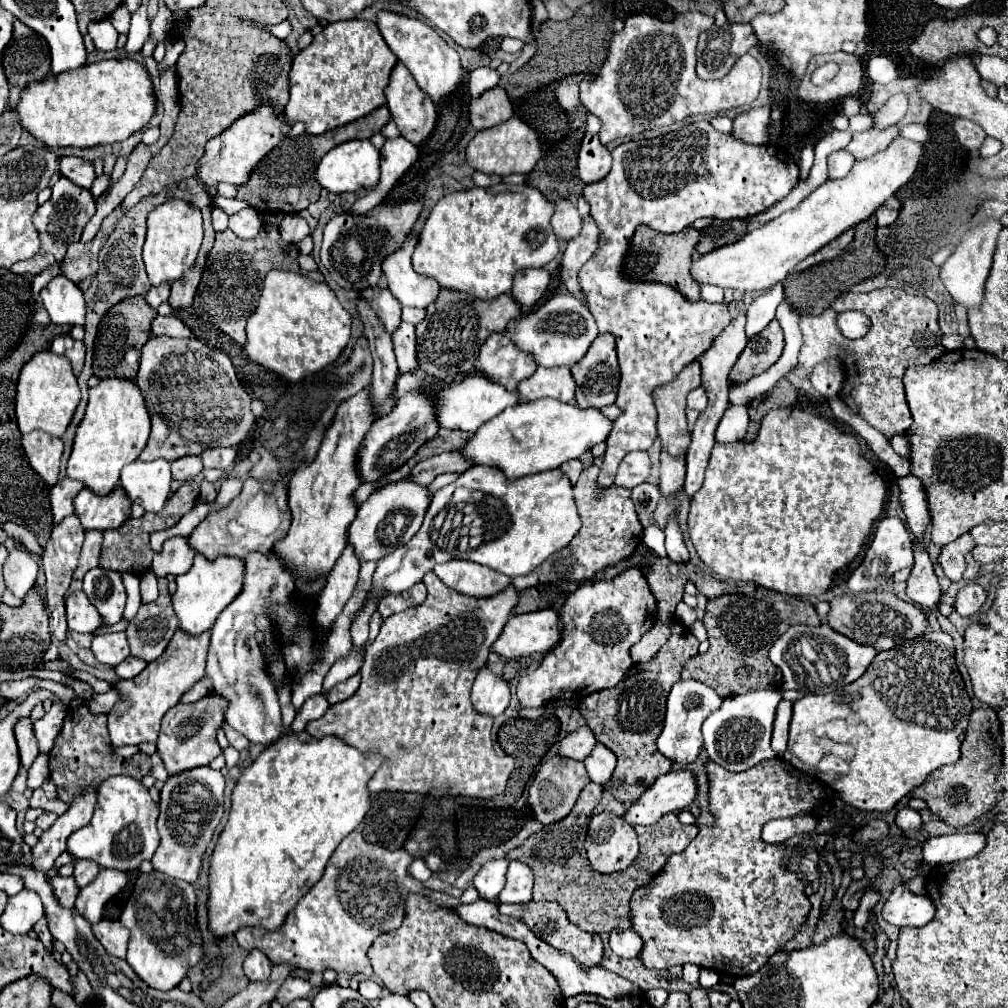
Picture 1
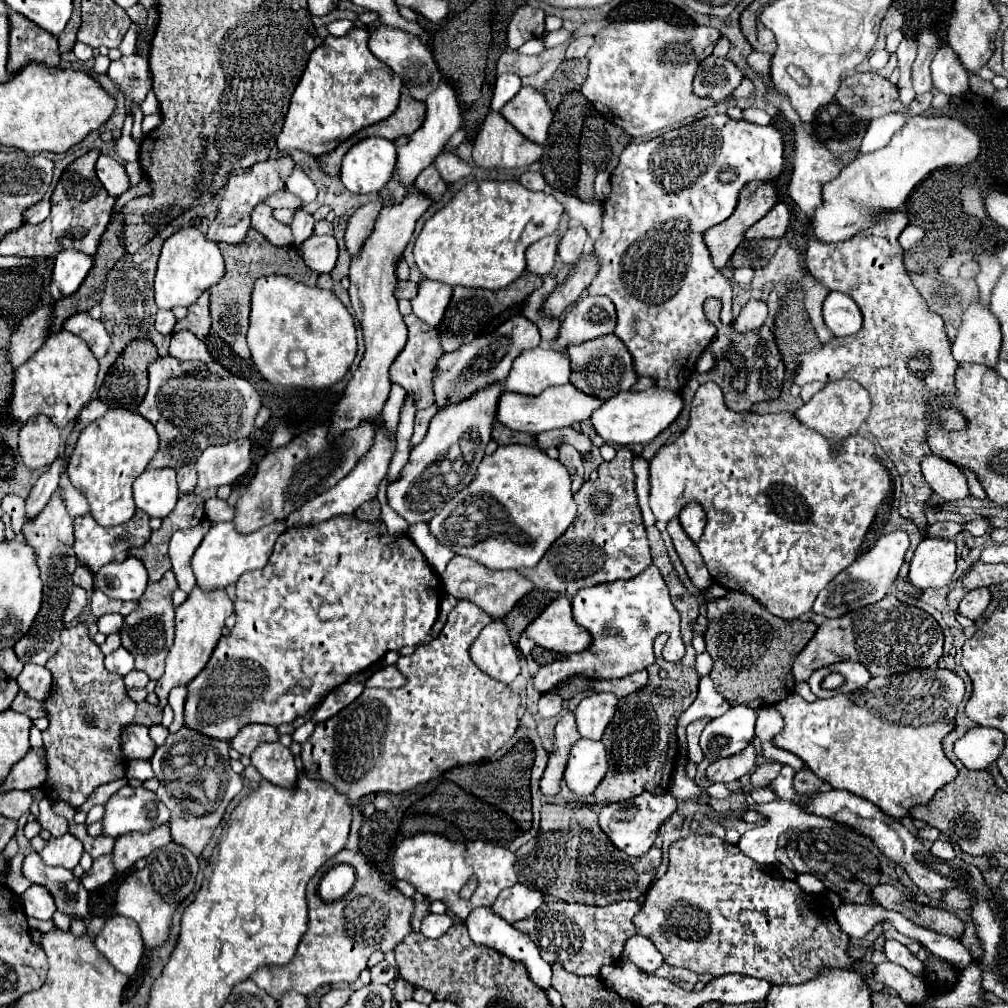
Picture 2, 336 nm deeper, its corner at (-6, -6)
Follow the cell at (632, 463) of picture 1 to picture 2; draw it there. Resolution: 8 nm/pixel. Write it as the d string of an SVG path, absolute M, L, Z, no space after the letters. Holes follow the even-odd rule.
M717 384L699 386L699 390L697 390L697 394L695 394L695 398L691 402L691 420L689 420L687 430L681 436L677 436L671 444L665 444L665 446L659 448L655 452L655 456L651 458L651 462L649 462L649 468L651 468L649 504L651 504L651 510L653 510L655 518L661 520L661 522L667 522L669 518L677 516L679 510L685 504L697 500L707 512L707 524L697 547L701 556L703 556L703 560L705 560L705 564L707 564L709 574L713 576L713 580L717 584L725 586L727 590L741 590L741 592L747 592L747 594L755 596L771 614L775 614L775 616L779 616L783 620L793 620L793 618L799 618L801 614L809 612L813 600L817 598L817 594L839 572L843 572L849 564L853 564L857 560L859 546L861 546L861 542L863 542L863 538L865 538L865 534L867 534L879 506L883 504L883 500L887 498L887 494L891 492L891 486L893 486L887 468L877 460L875 448L873 448L873 444L869 440L855 434L855 436L849 436L847 440L843 440L839 444L839 448L835 450L833 444L825 436L821 436L815 430L807 428L803 422L799 422L789 412L781 412L781 414L753 414L753 412L735 414L729 408L725 408L723 392L721 392L721 388L717 388Z

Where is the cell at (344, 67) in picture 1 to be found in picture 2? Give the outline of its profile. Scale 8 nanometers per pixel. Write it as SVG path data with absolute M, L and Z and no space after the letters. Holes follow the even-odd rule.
M353 26L345 36L327 36L307 62L293 92L283 130L277 138L279 150L303 150L311 156L331 152L357 130L391 116L399 104L401 78L369 50L369 30Z

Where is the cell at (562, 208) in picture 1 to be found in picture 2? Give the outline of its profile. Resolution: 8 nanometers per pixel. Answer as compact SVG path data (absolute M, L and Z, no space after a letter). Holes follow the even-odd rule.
M583 226L569 228L569 230L563 234L561 242L559 242L559 248L557 248L559 258L561 258L565 264L573 264L573 262L579 258L585 240L587 240L587 232L585 232Z

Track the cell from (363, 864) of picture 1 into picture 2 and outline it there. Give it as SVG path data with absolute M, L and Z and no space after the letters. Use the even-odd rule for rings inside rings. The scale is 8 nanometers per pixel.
M341 850L313 876L313 880L309 880L307 906L309 906L307 932L303 934L303 942L299 942L293 960L285 966L259 966L251 974L251 980L275 1000L279 1000L285 990L309 994L321 984L355 982L361 970L367 968L367 960L373 952L377 950L381 950L383 954L393 952L395 946L407 934L413 932L411 928L411 916L415 912L413 898L403 896L393 884L385 882L377 866L369 858L365 858L365 854L359 850ZM337 864L353 866L357 880L339 902L323 902L317 896L319 880L329 868Z

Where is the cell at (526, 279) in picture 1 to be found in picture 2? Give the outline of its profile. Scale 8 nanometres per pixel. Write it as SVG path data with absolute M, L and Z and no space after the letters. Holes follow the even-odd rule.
M555 232L553 236L547 236L545 240L529 246L527 252L527 272L545 278L553 266L555 266L555 258L557 258L557 242L559 242L559 234Z

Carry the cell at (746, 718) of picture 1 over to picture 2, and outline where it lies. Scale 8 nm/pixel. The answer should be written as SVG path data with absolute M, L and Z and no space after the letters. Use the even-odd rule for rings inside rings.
M731 706L723 716L711 720L701 734L705 758L719 760L743 752L755 736L757 712L749 706Z

